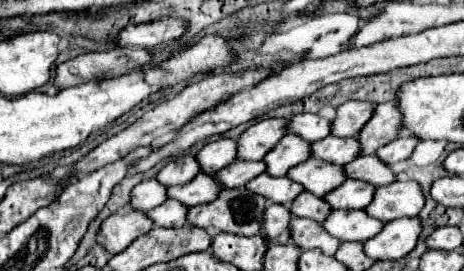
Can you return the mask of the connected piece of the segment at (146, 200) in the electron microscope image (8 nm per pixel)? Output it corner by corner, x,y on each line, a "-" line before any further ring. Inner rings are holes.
155,178
151,180
143,180
139,182
133,190
131,190
131,202
129,206
141,212
147,212
149,208
155,208
159,204
163,204
167,200
167,188
161,186

